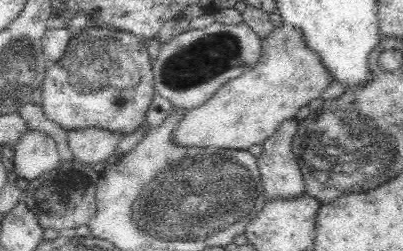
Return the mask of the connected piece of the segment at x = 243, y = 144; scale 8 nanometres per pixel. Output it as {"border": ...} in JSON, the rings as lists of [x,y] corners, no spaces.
{"border":[[[284,23],[274,29],[262,40],[261,57],[257,64],[249,68],[239,77],[226,81],[205,103],[191,110],[185,110],[183,119],[173,131],[171,141],[181,147],[218,147],[219,149],[248,149],[252,145],[261,144],[277,127],[295,117],[303,106],[312,99],[321,97],[324,89],[334,77],[323,66],[317,52],[305,46],[303,34],[299,28]]]}

